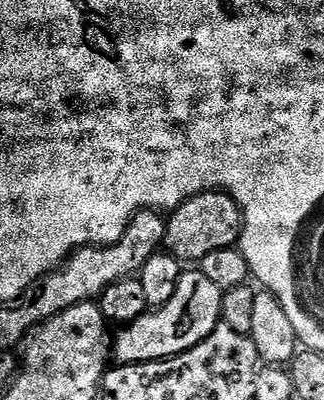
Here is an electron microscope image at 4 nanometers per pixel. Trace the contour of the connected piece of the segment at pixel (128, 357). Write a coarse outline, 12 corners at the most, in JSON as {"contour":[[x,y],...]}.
{"contour":[[187,269],[172,300],[112,338],[123,366],[188,352],[222,321],[223,290]]}

